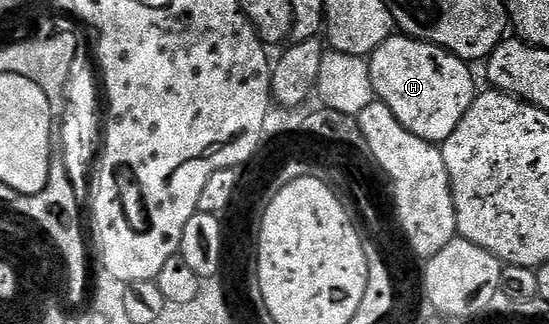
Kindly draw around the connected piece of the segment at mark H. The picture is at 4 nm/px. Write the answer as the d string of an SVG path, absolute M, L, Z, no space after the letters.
M392 34L368 57L375 97L396 114L396 118L416 138L442 145L460 118L468 114L476 95L471 65L435 44L426 44L405 34Z

